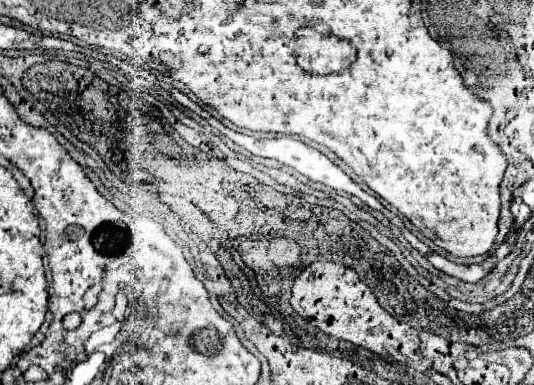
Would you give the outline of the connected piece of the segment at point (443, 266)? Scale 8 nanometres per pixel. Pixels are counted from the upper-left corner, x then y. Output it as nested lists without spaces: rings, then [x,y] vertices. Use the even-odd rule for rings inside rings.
[[[507,237],[507,241],[499,247],[499,251],[497,253],[493,253],[487,261],[483,261],[483,263],[473,263],[473,265],[459,265],[459,263],[453,263],[453,261],[449,261],[449,259],[445,259],[445,257],[441,257],[439,253],[429,253],[427,255],[427,259],[429,259],[429,263],[433,265],[433,267],[437,267],[439,271],[443,271],[443,273],[447,273],[447,275],[451,275],[451,277],[457,277],[457,279],[461,279],[461,281],[467,281],[467,283],[477,283],[479,279],[483,279],[489,271],[491,271],[491,267],[495,265],[495,261],[499,261],[501,257],[505,257],[509,253],[509,237]]]

